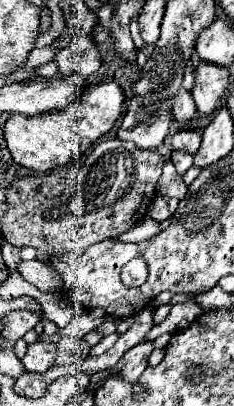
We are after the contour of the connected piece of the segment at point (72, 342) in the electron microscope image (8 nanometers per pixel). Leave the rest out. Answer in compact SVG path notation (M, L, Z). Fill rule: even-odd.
M64 336L57 343L57 359L55 365L71 365L71 363L81 363L90 352L91 348L83 339L77 337Z

